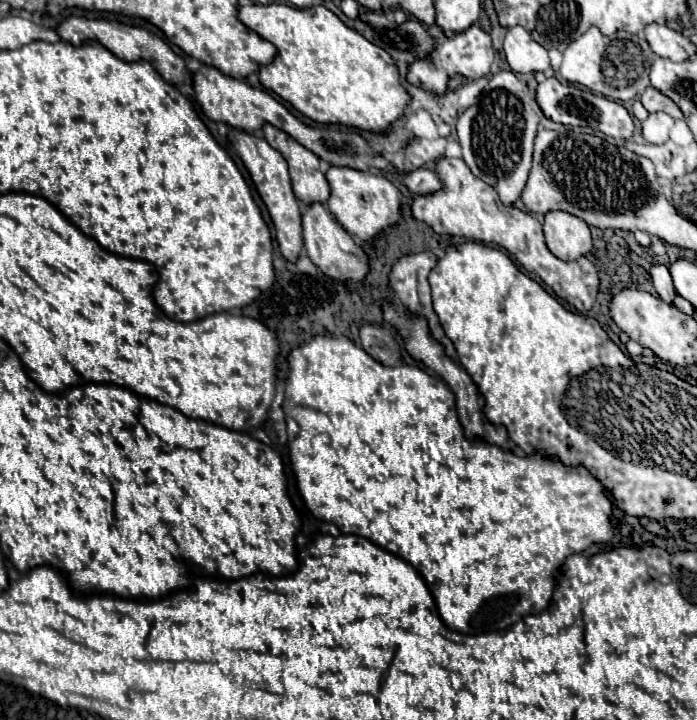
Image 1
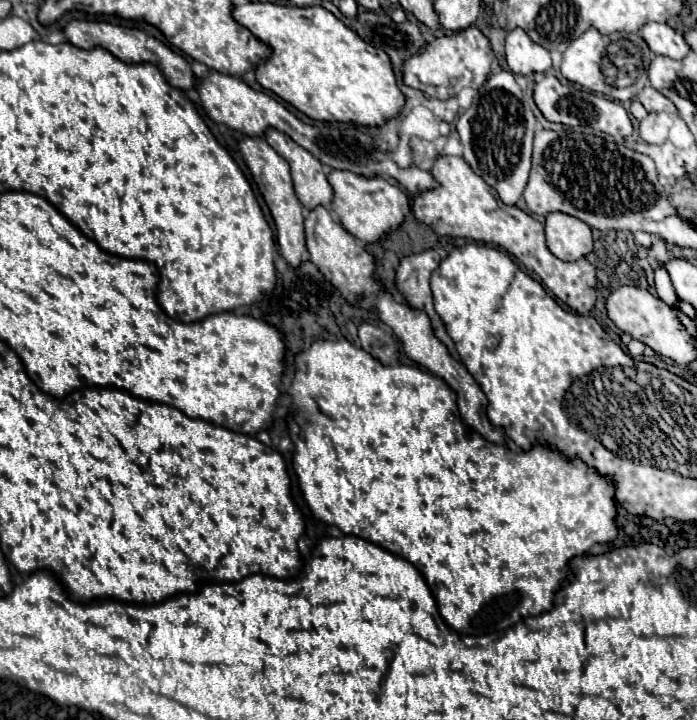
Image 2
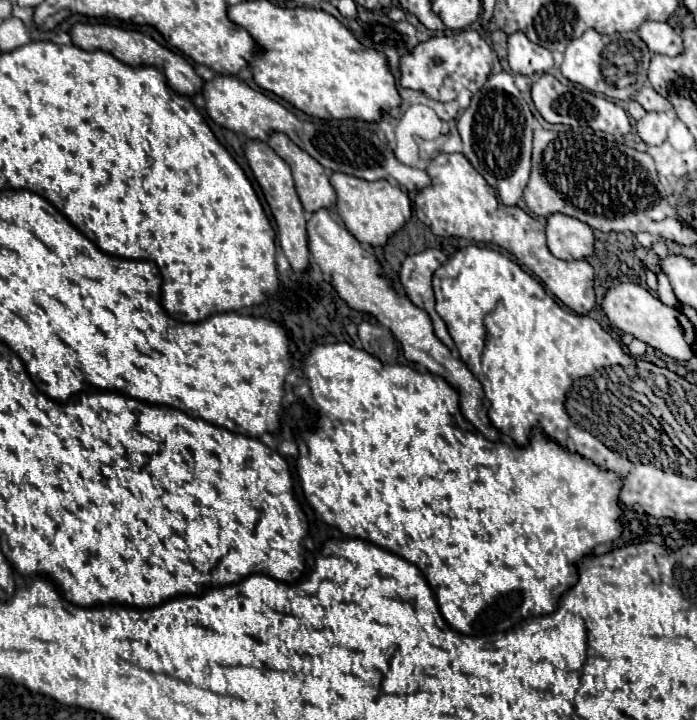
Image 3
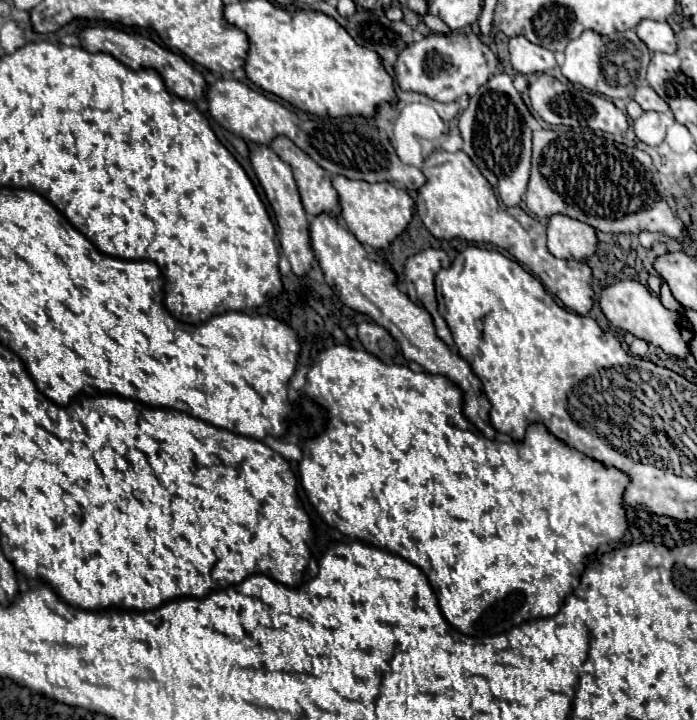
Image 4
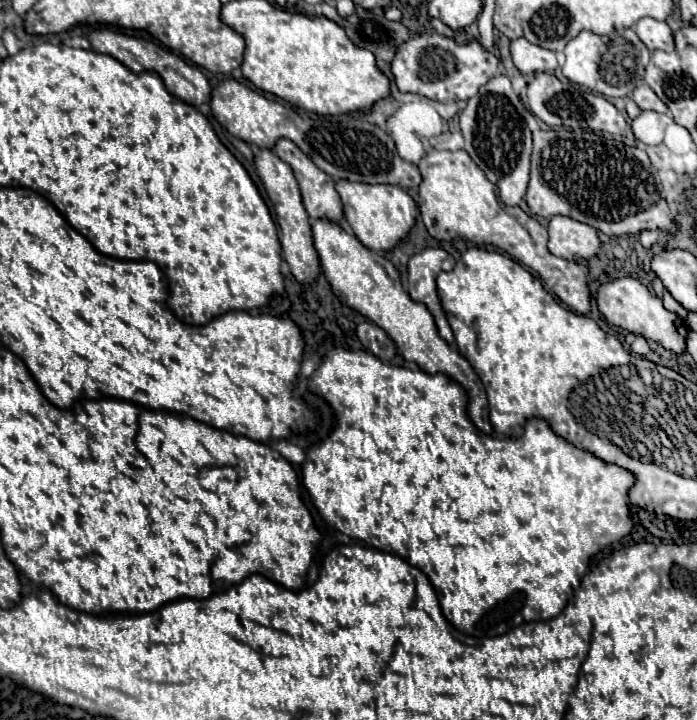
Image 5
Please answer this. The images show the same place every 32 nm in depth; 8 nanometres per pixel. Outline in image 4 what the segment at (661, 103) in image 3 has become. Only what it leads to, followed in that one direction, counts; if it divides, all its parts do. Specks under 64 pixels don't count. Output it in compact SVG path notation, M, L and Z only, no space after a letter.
M640 86L634 92L634 100L644 108L644 110L656 110L656 112L670 112L670 106L650 88L650 86Z

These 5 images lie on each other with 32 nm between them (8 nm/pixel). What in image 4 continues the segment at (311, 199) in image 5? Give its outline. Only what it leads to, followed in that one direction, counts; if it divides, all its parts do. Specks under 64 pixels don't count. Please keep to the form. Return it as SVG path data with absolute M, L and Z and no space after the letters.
M276 136L270 142L270 148L290 164L294 172L294 180L300 192L300 200L308 216L316 216L316 212L338 214L336 190L332 188L330 174L320 168L306 152L302 152L290 138Z

